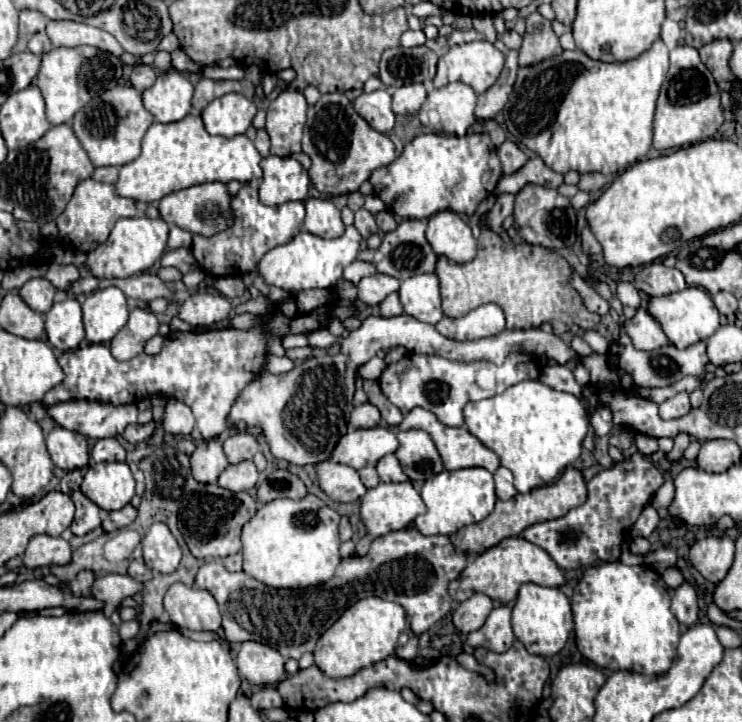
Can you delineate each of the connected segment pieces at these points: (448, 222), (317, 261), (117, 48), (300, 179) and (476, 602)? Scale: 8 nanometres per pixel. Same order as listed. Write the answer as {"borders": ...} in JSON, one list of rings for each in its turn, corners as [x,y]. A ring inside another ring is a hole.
{"borders":[[[[438,212],[428,220],[428,230],[426,230],[426,238],[432,246],[432,250],[438,256],[446,256],[452,262],[470,262],[476,256],[476,238],[472,236],[470,226],[464,222],[464,218],[456,212]]],[[[348,226],[342,236],[332,240],[312,236],[310,232],[300,232],[296,238],[292,238],[292,242],[268,250],[268,254],[264,254],[264,258],[258,264],[258,272],[268,284],[278,286],[286,292],[300,292],[310,288],[334,288],[340,282],[344,268],[356,260],[362,240],[364,238],[354,226]]],[[[60,20],[60,22],[48,22],[46,34],[52,42],[52,46],[96,46],[104,52],[116,54],[118,58],[122,56],[122,46],[116,42],[114,36],[110,36],[104,30],[98,30],[88,24],[80,22],[70,22],[70,20]]],[[[268,156],[260,162],[264,172],[260,180],[260,200],[268,206],[284,204],[290,200],[306,200],[310,180],[300,162],[292,158]]],[[[474,594],[466,602],[458,604],[458,608],[452,614],[452,622],[460,632],[470,634],[472,630],[478,630],[486,622],[492,608],[494,604],[486,594]]]]}

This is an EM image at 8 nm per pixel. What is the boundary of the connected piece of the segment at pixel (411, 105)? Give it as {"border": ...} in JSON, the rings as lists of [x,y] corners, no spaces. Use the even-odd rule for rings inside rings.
{"border":[[[424,84],[402,86],[392,96],[392,110],[394,110],[394,114],[418,114],[426,96],[428,96],[428,92],[426,92]]]}

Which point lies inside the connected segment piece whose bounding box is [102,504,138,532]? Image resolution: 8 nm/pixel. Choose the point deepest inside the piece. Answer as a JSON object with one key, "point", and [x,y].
{"point":[125,516]}

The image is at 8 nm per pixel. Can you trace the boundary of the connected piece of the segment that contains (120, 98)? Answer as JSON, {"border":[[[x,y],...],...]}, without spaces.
{"border":[[[116,86],[78,110],[72,128],[94,166],[124,166],[140,154],[142,138],[152,122],[152,114],[142,104],[142,94],[132,86]]]}

